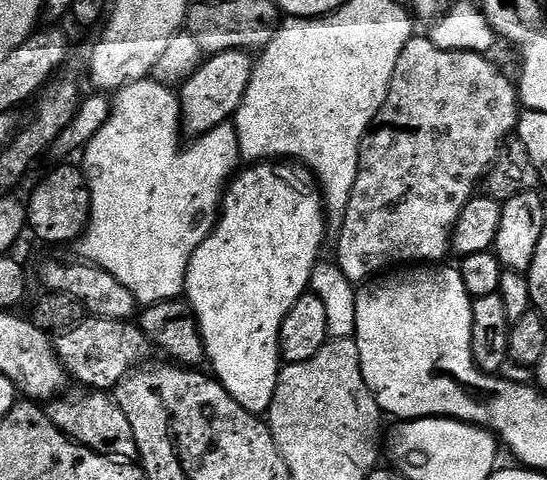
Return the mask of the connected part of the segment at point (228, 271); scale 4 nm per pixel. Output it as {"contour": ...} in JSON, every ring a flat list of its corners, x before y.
{"contour":[[264,161,240,170,228,182,215,230,195,250,187,266,186,302,190,303,207,350,206,362,233,401,254,415,270,411,277,389,281,360,281,321,302,295,308,294,311,274,320,262,319,250,327,235,329,220,322,194,310,178,302,179,287,161]]}

